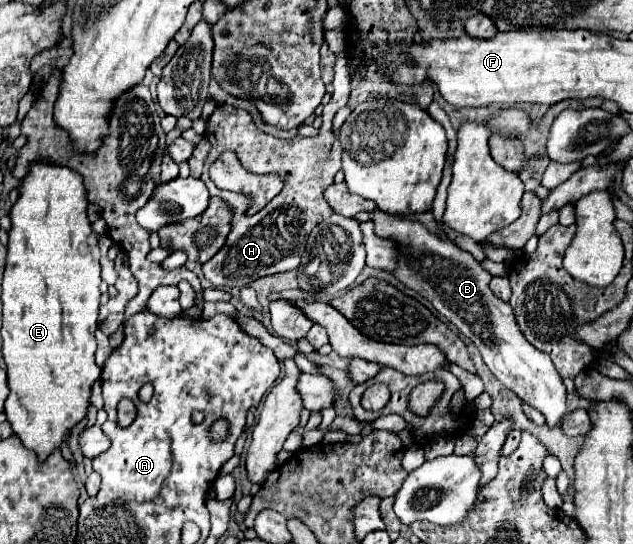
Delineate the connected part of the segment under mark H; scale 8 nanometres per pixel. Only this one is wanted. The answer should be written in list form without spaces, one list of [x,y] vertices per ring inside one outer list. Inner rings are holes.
[[[341,50],[337,54],[335,62],[335,80],[333,80],[333,94],[331,102],[323,108],[323,126],[315,138],[293,138],[293,140],[281,140],[275,136],[269,136],[261,132],[251,114],[243,108],[233,106],[217,106],[215,112],[207,120],[205,138],[211,144],[211,152],[205,158],[201,180],[209,188],[211,196],[221,198],[233,212],[231,218],[231,232],[227,236],[225,246],[203,264],[203,276],[221,290],[231,288],[245,288],[257,278],[295,270],[299,266],[299,256],[303,254],[303,244],[323,218],[331,216],[329,204],[323,200],[323,190],[333,182],[333,176],[337,170],[341,170],[341,146],[339,140],[333,134],[333,116],[339,108],[343,108],[349,100],[349,54]],[[225,150],[233,150],[241,164],[251,172],[277,172],[285,180],[285,190],[281,190],[263,210],[259,210],[253,216],[243,214],[243,200],[245,196],[239,196],[235,192],[219,190],[209,178],[209,166],[211,162]]]

